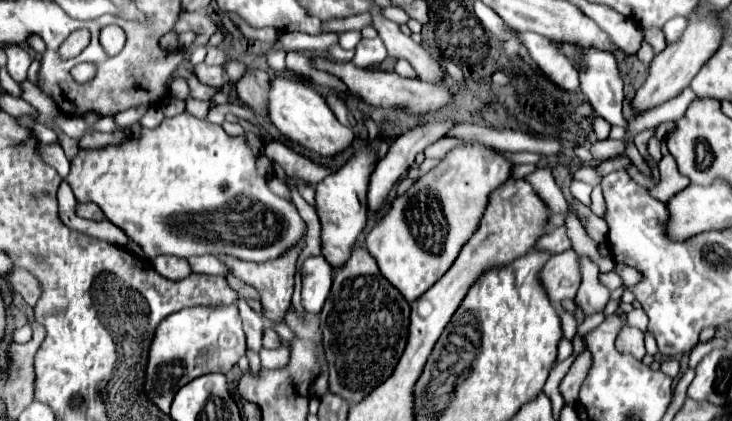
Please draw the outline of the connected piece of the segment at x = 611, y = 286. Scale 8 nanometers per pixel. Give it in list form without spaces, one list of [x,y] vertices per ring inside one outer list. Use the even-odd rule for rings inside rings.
[[[604,272],[604,274],[598,274],[598,280],[600,284],[604,284],[608,290],[616,290],[622,286],[622,280],[616,272]]]

